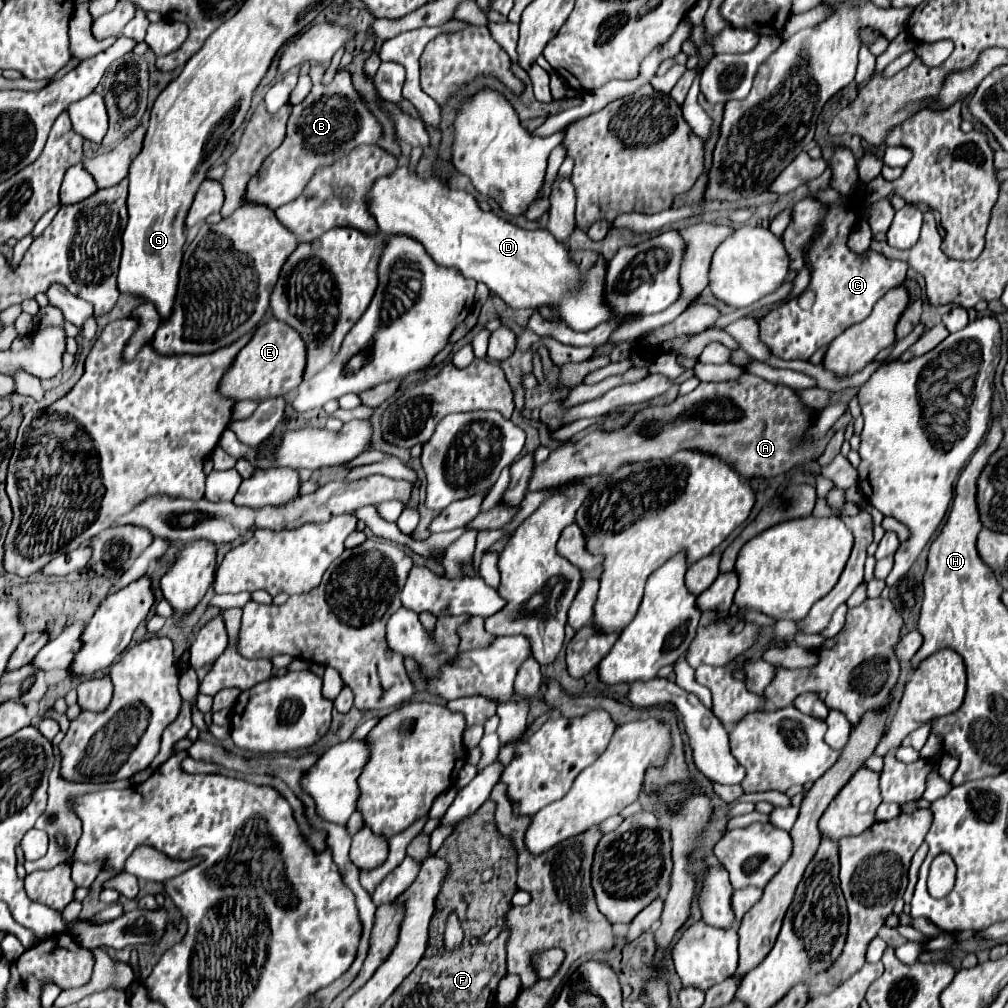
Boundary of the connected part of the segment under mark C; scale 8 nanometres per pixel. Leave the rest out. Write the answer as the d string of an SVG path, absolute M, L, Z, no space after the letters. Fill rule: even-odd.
M829 205L829 213L821 223L815 241L807 249L807 263L813 265L811 285L787 305L773 309L759 319L759 339L773 357L807 361L817 349L827 347L847 327L869 317L873 305L889 289L903 285L907 273L907 265L903 261L891 261L877 251L857 255L847 247L847 237L855 219L857 213L853 205ZM802 297L803 306L800 306Z

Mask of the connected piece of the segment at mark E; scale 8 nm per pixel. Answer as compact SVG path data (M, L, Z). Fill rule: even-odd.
M271 317L267 323L259 325L251 337L251 341L237 353L229 369L219 381L219 393L223 397L241 401L265 401L279 395L285 395L287 391L295 389L303 379L303 367L305 367L305 343L301 337L297 337L295 329L289 329L289 325L277 321Z

